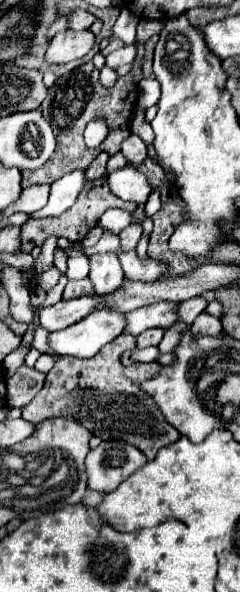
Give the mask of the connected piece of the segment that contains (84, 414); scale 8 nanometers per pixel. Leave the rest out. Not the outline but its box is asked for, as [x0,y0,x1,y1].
[22,334,180,460]

